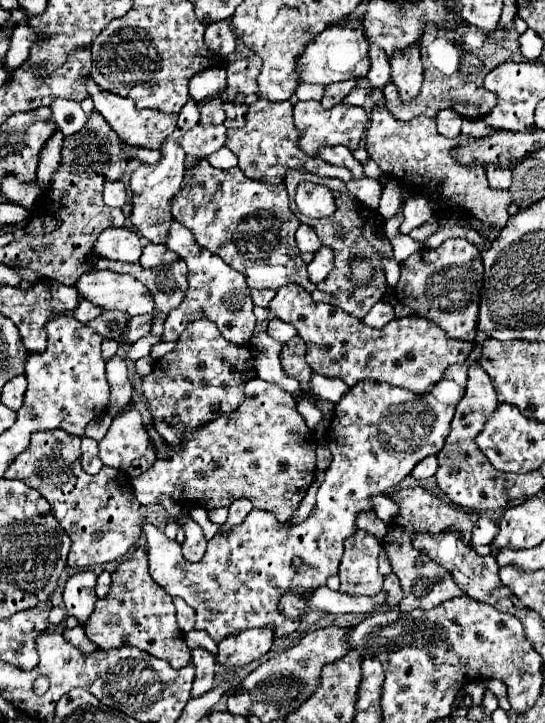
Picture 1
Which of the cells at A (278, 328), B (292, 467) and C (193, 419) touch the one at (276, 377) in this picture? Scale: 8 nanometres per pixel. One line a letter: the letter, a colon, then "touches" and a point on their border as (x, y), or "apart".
A: touches (274, 339)
B: touches (276, 385)
C: touches (253, 359)

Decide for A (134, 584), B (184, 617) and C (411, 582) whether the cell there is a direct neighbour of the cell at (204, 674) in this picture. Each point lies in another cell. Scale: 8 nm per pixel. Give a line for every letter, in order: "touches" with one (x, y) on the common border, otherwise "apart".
A: touches (190, 655)
B: apart
C: apart

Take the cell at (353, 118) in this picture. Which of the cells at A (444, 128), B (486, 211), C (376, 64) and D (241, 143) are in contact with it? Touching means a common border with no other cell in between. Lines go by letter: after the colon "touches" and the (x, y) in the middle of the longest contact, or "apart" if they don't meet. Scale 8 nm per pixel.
A: apart
B: touches (365, 127)
C: apart
D: touches (298, 136)

